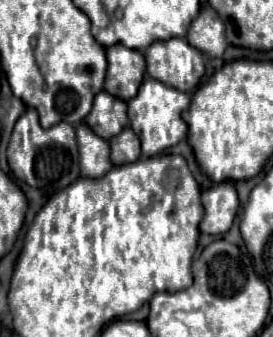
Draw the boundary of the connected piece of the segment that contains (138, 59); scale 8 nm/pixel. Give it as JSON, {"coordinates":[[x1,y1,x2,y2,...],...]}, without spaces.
{"coordinates":[[113,45,107,47,107,77,105,91,117,99,129,101,137,95,145,77,145,57,141,51]]}

